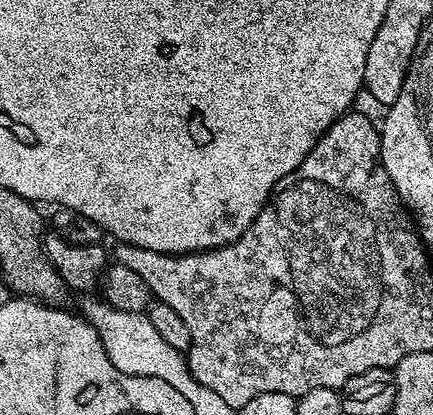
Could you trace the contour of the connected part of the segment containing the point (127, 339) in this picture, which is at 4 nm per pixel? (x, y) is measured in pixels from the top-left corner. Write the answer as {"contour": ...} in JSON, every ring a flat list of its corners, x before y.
{"contour":[[91,294,80,295,78,311,97,330,105,346,105,354,109,354,109,362,113,362,113,366,117,366,121,374,136,376,139,372,155,372,155,378,183,376,183,372,171,372,171,364,175,364,175,355,180,352,173,350,173,346,169,346,165,338,157,334,153,322,146,314,115,310,102,299,94,300,93,297]]}

